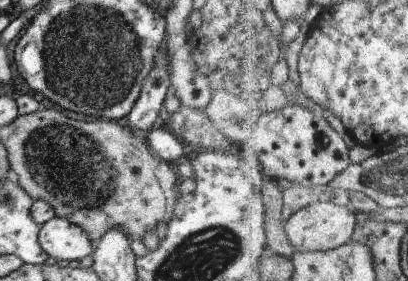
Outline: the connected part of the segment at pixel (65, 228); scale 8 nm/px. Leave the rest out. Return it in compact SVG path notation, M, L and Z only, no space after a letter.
M57 216L40 225L37 243L48 255L50 262L63 259L72 264L91 254L93 248L93 244L79 226Z

